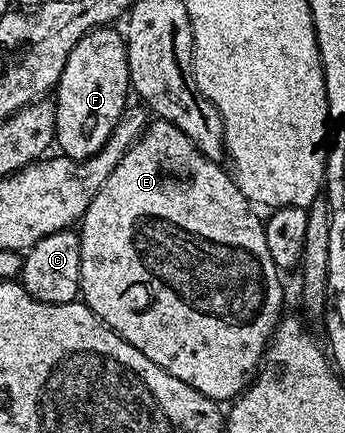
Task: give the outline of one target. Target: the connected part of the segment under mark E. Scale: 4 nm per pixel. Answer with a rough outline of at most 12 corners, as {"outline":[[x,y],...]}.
{"outline":[[154,120],[80,223],[81,301],[219,404],[283,317],[266,227]]}

